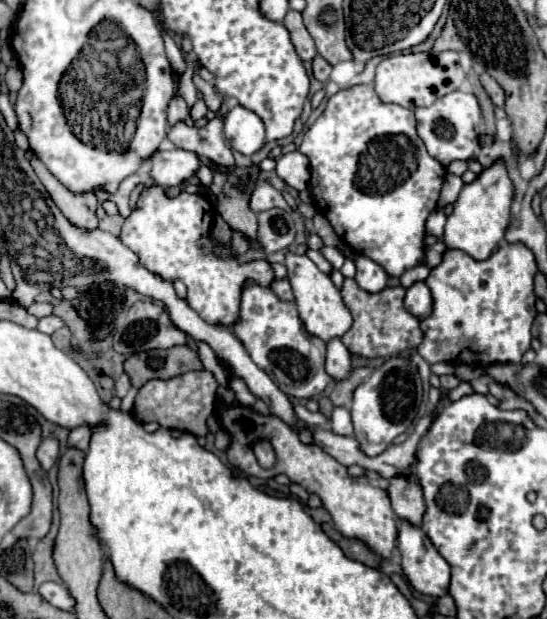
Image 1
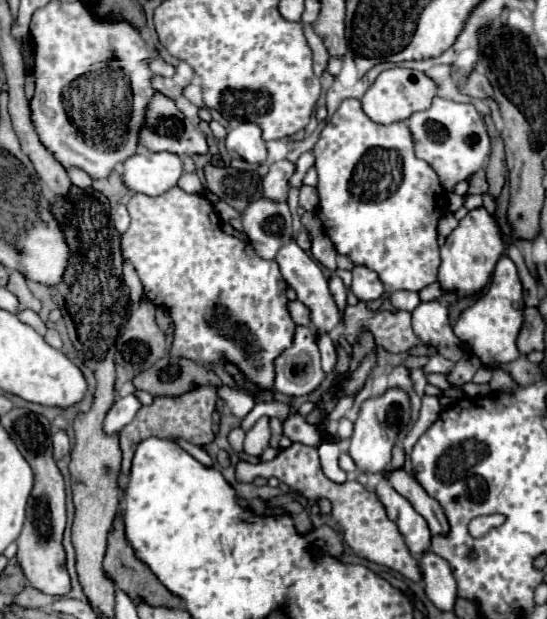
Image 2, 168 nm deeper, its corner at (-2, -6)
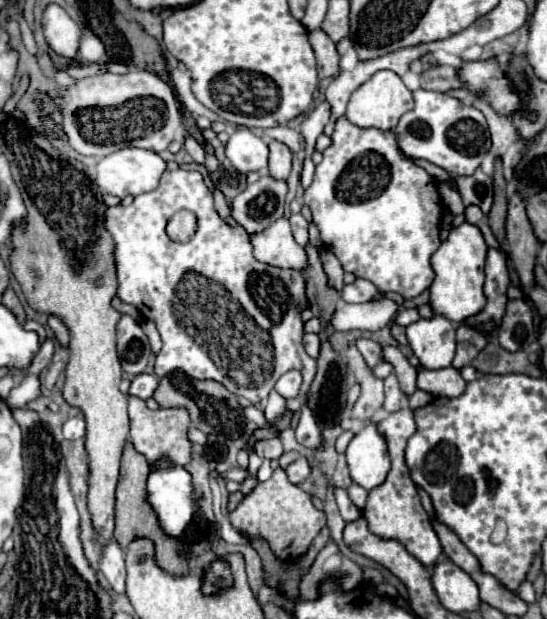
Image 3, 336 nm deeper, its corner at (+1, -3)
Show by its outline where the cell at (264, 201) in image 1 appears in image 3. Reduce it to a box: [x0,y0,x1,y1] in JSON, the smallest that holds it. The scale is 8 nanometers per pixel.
[268,141,292,179]

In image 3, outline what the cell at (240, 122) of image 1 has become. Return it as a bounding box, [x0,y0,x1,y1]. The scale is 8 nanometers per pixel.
[226,127,268,173]

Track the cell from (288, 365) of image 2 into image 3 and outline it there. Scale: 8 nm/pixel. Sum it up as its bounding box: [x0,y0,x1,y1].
[276,371,302,399]

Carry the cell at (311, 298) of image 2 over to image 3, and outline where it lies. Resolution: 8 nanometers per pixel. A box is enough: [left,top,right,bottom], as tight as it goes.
[250,217,306,271]

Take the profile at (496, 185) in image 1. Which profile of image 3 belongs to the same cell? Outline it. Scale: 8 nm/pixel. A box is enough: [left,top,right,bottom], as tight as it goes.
[430,223,488,323]

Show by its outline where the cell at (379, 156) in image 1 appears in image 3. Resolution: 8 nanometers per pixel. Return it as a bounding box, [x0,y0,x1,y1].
[304,117,442,299]

